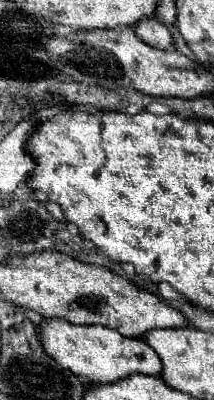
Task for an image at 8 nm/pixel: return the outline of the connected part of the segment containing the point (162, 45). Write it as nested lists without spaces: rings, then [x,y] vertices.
[[[148,17],[134,25],[134,33],[138,39],[148,43],[154,49],[170,49],[172,47],[172,35],[166,25],[158,23],[156,19]]]

